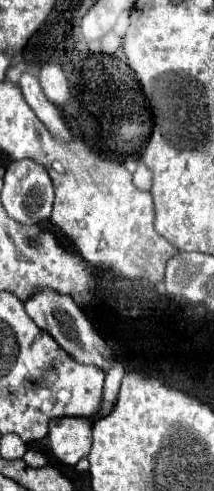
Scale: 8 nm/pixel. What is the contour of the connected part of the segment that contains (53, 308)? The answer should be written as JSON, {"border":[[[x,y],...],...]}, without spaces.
{"border":[[[41,287],[41,289],[35,289],[29,301],[25,301],[25,311],[37,323],[37,327],[47,331],[75,361],[85,363],[85,365],[97,365],[103,371],[107,371],[113,365],[115,361],[113,351],[101,339],[101,335],[93,329],[93,325],[81,311],[81,307],[77,307],[73,297],[57,293],[55,289],[49,289],[49,287]]]}

